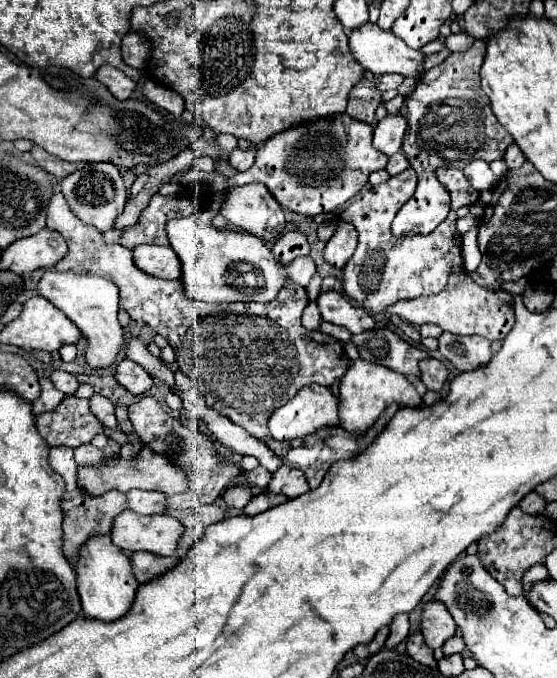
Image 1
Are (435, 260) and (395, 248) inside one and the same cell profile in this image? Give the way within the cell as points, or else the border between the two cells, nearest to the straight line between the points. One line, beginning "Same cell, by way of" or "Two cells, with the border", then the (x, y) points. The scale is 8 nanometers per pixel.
Same cell, by way of (414, 256)

